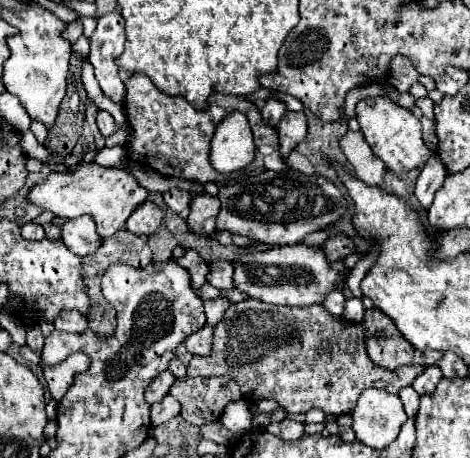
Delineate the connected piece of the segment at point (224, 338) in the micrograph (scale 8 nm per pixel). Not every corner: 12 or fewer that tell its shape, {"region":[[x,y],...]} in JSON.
{"region":[[231,304],[187,376],[247,402],[353,412],[423,366],[379,370],[363,324],[321,306]]}

